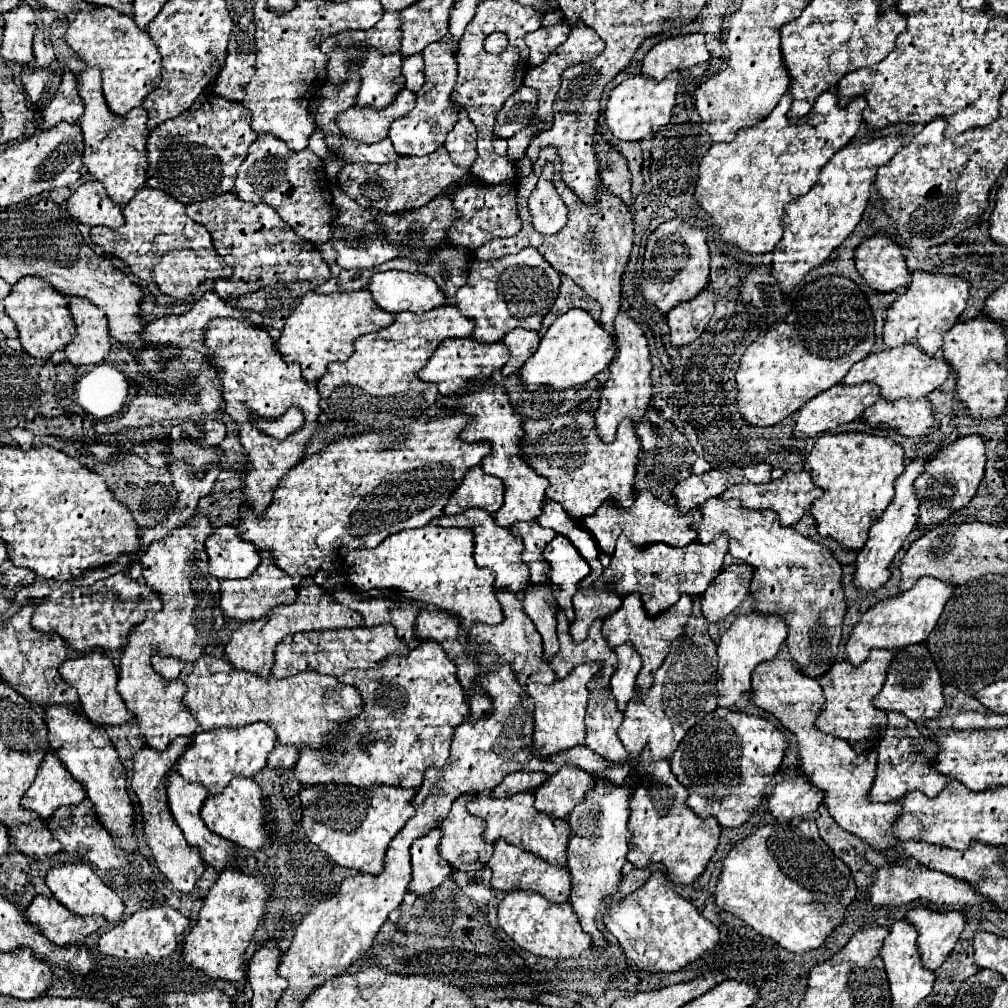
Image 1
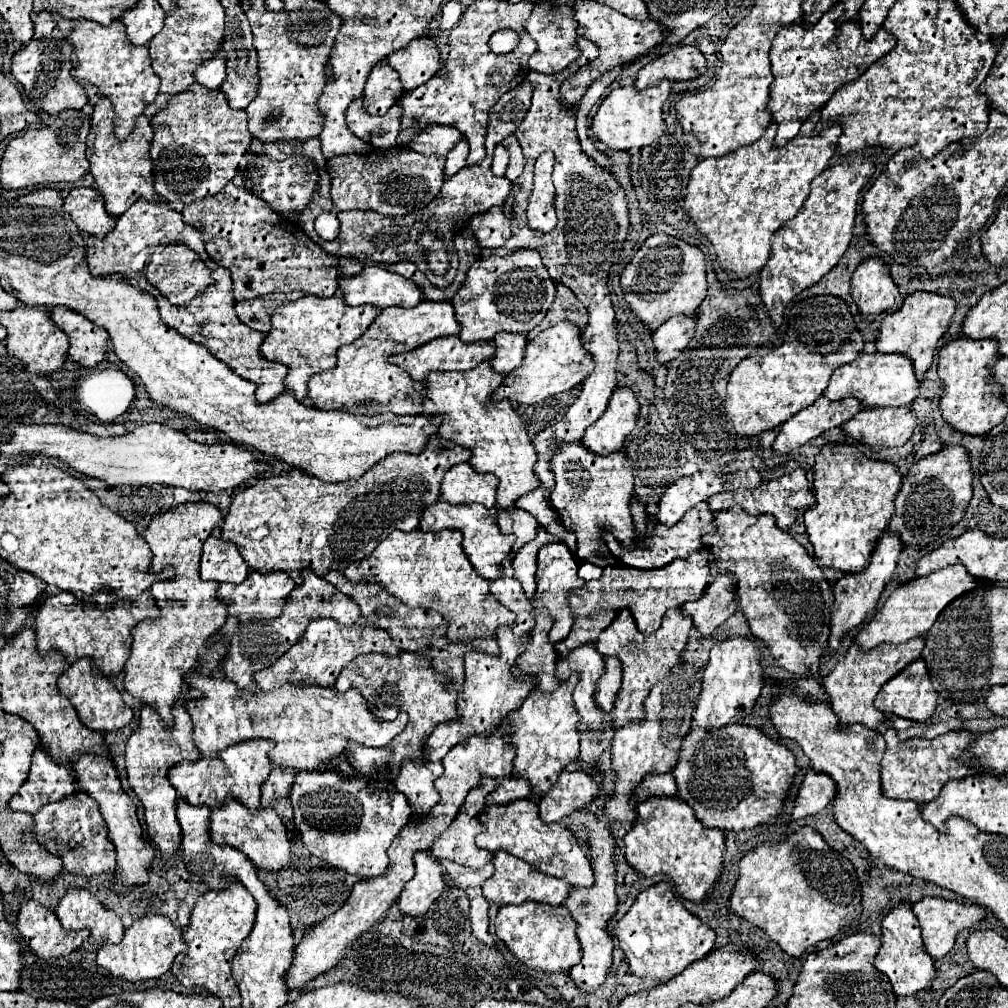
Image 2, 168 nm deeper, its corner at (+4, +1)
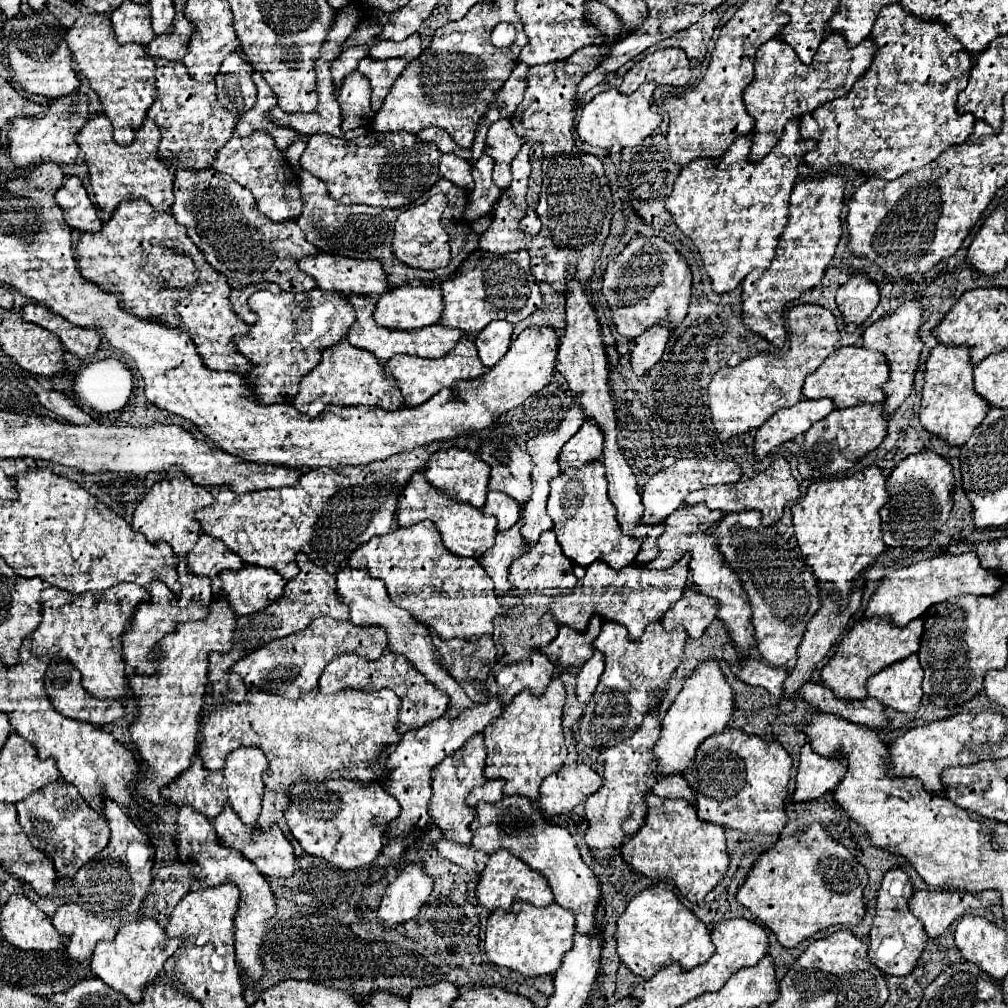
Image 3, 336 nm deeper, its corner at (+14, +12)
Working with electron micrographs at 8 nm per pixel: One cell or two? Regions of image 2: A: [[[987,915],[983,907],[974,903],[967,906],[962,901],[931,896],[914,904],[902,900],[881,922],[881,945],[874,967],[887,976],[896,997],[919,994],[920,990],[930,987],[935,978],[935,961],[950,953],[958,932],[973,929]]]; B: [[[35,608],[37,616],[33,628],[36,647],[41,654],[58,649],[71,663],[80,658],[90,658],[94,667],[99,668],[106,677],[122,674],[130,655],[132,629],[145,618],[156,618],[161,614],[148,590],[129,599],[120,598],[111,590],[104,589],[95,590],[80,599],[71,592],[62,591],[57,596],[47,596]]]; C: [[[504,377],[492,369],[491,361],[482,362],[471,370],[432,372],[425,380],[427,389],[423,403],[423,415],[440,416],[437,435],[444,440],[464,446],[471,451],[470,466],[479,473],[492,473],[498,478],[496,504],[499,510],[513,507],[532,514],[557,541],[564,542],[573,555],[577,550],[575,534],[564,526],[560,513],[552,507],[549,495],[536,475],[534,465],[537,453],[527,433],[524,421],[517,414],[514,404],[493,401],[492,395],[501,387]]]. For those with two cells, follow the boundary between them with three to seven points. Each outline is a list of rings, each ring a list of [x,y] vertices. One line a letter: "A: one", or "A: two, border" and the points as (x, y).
A: two, border (912, 904), (911, 911), (917, 919), (923, 949), (934, 961)
B: one
C: two, border (542, 487), (536, 487), (524, 493), (513, 504), (514, 506)

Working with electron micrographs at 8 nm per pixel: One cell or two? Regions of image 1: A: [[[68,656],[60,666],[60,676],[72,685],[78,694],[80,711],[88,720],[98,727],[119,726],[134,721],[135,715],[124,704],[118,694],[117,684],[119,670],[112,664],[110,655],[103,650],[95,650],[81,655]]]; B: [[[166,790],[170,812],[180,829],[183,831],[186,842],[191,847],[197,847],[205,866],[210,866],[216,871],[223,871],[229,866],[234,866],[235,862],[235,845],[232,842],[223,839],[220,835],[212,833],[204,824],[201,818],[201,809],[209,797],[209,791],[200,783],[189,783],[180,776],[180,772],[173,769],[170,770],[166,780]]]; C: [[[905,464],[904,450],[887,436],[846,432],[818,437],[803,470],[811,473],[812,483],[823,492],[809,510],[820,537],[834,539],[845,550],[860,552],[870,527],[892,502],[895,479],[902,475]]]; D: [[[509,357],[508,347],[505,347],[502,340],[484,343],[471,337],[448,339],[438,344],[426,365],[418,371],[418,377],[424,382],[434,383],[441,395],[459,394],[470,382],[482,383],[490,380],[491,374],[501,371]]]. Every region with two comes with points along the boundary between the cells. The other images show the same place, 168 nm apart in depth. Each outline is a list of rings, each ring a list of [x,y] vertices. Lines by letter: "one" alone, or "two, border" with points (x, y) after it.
A: one
B: one
C: one
D: one

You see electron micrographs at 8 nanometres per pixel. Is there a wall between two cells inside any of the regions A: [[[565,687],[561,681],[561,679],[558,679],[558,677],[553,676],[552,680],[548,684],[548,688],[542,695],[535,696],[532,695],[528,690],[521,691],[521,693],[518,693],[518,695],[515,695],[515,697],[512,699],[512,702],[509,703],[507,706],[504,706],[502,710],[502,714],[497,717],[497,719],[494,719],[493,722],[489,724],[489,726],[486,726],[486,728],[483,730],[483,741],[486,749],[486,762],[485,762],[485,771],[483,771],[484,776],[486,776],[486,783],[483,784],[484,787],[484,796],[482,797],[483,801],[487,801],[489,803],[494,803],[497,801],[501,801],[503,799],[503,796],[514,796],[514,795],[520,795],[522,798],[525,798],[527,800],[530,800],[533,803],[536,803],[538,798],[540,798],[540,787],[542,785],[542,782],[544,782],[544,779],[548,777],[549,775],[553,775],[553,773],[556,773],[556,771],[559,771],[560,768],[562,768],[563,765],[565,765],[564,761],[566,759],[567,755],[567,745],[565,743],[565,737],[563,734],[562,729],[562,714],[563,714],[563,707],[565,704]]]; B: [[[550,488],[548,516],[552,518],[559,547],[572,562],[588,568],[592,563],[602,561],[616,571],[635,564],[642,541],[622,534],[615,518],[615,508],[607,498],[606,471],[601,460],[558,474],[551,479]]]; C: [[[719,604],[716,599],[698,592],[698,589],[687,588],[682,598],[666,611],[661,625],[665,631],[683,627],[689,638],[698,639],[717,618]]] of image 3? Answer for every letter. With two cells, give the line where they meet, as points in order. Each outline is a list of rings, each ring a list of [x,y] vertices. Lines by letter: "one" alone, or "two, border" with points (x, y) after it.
A: two, border (487, 780), (489, 778), (500, 779), (503, 782), (501, 789), (503, 795)
B: one
C: one

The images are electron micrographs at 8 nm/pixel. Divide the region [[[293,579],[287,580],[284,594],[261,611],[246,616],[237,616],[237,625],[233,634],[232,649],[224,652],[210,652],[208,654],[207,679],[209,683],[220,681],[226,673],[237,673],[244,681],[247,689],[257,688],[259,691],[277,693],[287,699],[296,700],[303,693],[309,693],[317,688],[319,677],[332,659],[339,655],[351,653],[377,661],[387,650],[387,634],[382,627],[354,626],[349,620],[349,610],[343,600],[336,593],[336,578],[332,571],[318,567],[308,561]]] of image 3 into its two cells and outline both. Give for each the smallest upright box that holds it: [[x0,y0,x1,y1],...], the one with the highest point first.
[[207,561,349,683],[230,616,387,700]]

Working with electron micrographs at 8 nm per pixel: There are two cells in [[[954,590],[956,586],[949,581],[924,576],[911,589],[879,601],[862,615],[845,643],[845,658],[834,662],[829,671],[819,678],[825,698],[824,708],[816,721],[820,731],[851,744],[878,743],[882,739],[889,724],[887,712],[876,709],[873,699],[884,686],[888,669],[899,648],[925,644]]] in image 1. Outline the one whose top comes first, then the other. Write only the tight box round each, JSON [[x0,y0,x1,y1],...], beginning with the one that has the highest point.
[[845,576,956,666],[816,649,899,744]]

